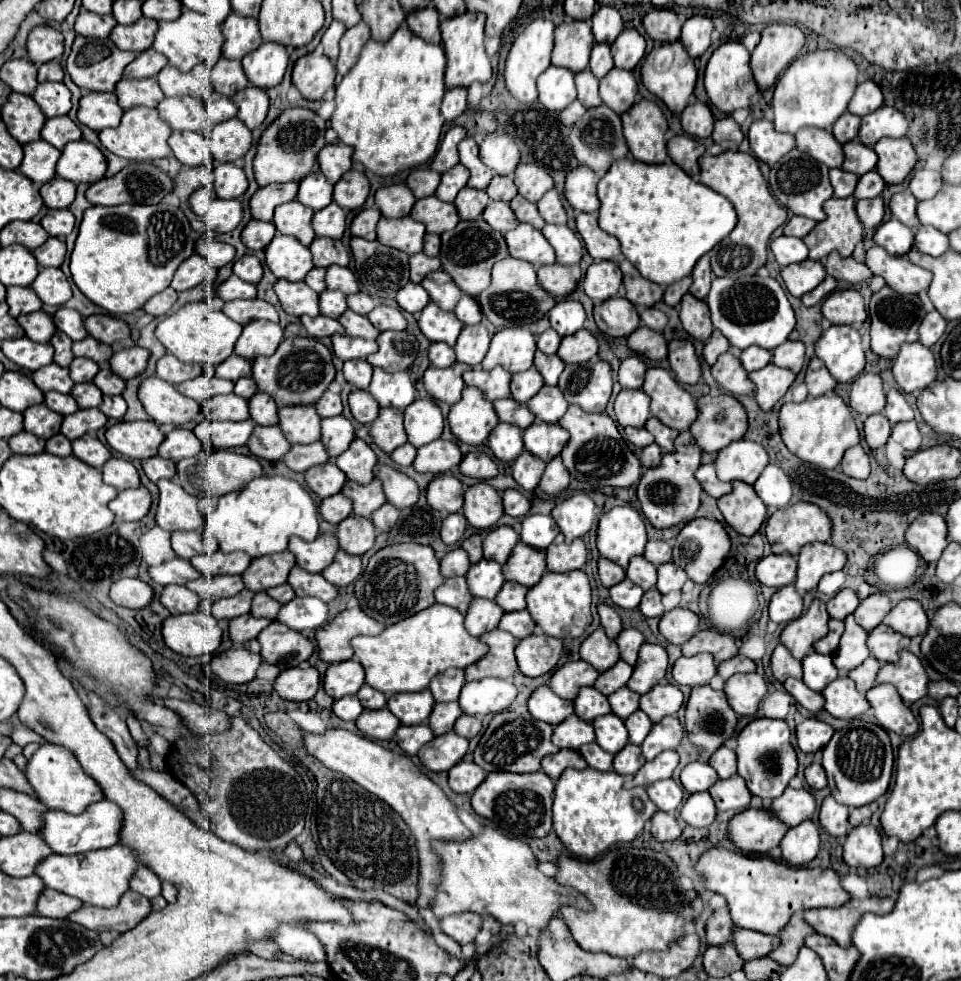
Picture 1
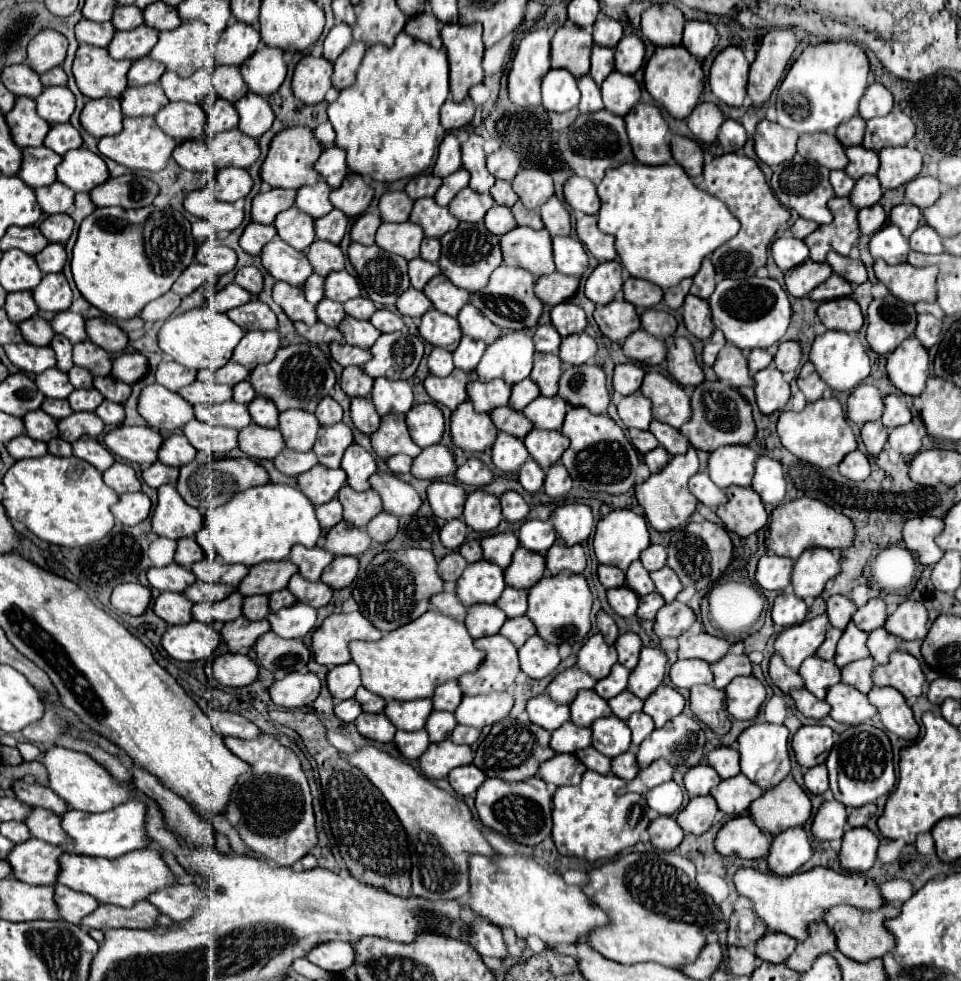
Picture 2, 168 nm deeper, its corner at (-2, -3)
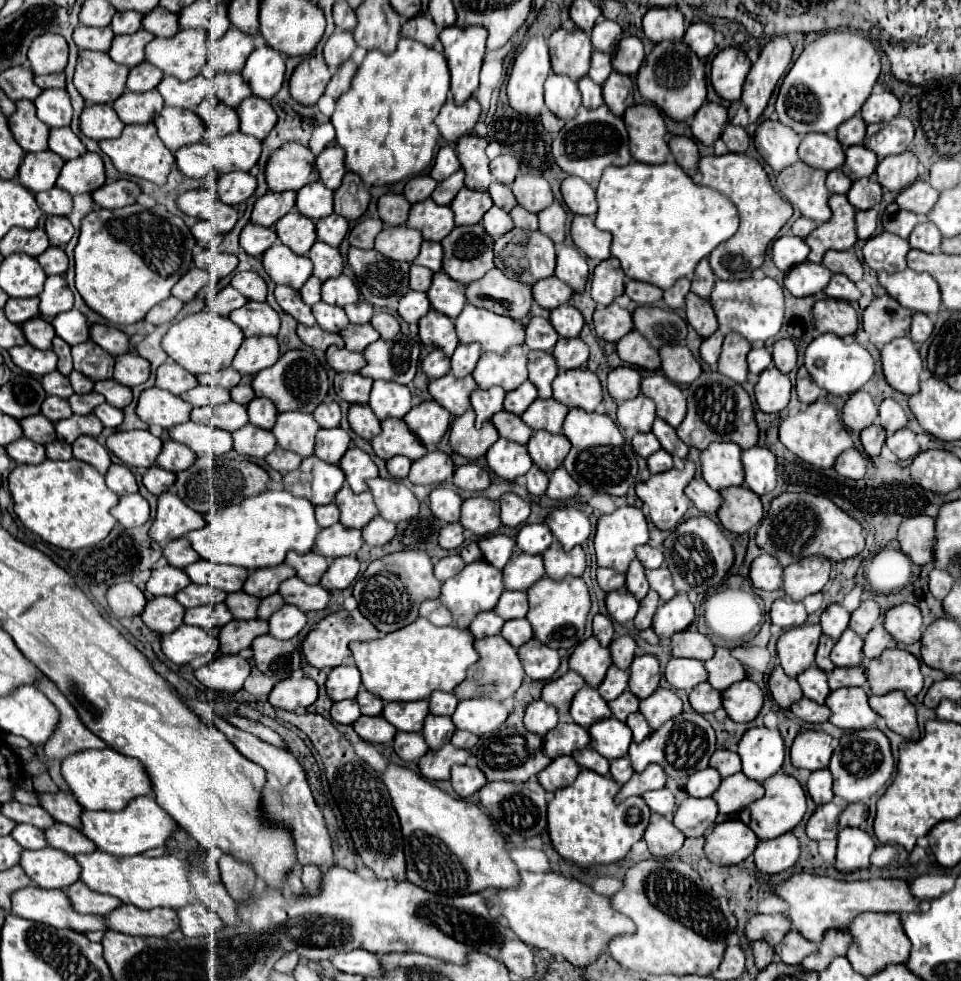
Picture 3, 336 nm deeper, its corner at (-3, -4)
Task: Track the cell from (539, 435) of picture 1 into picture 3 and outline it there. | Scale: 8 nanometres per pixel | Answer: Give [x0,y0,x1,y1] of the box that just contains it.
[528,431,570,473]

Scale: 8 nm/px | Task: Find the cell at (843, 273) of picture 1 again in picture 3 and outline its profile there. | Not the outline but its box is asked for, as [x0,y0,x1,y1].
[822,251,864,283]

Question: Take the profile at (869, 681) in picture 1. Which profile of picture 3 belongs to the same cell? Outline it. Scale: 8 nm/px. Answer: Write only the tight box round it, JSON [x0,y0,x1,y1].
[828,665,866,691]

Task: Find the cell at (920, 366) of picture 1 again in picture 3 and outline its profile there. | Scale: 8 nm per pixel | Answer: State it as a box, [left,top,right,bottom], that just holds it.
[882,337,924,395]

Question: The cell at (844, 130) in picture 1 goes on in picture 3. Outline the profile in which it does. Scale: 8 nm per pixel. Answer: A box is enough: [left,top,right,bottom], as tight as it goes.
[838,115,866,147]

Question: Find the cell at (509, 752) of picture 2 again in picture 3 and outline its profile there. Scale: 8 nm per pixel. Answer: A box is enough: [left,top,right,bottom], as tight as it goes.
[476,681,552,781]

